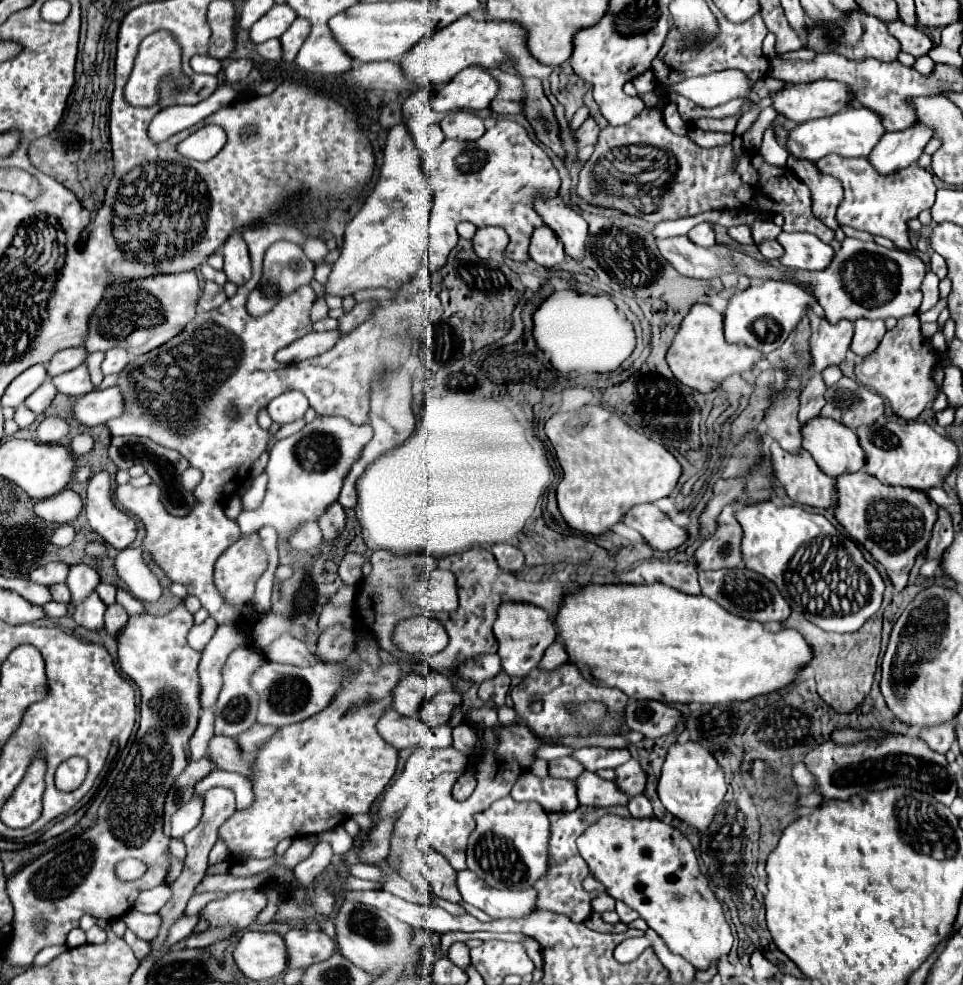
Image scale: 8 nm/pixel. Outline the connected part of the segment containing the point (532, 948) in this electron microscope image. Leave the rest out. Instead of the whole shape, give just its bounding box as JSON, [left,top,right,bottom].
[522,937,543,967]

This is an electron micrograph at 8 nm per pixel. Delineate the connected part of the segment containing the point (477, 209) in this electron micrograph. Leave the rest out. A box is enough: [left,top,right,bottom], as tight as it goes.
[423,119,561,271]

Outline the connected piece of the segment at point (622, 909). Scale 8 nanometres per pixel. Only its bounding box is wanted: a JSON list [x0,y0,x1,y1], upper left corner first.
[617,901,639,923]

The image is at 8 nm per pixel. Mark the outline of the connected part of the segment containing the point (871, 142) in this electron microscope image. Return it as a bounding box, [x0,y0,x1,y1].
[787,107,885,161]

